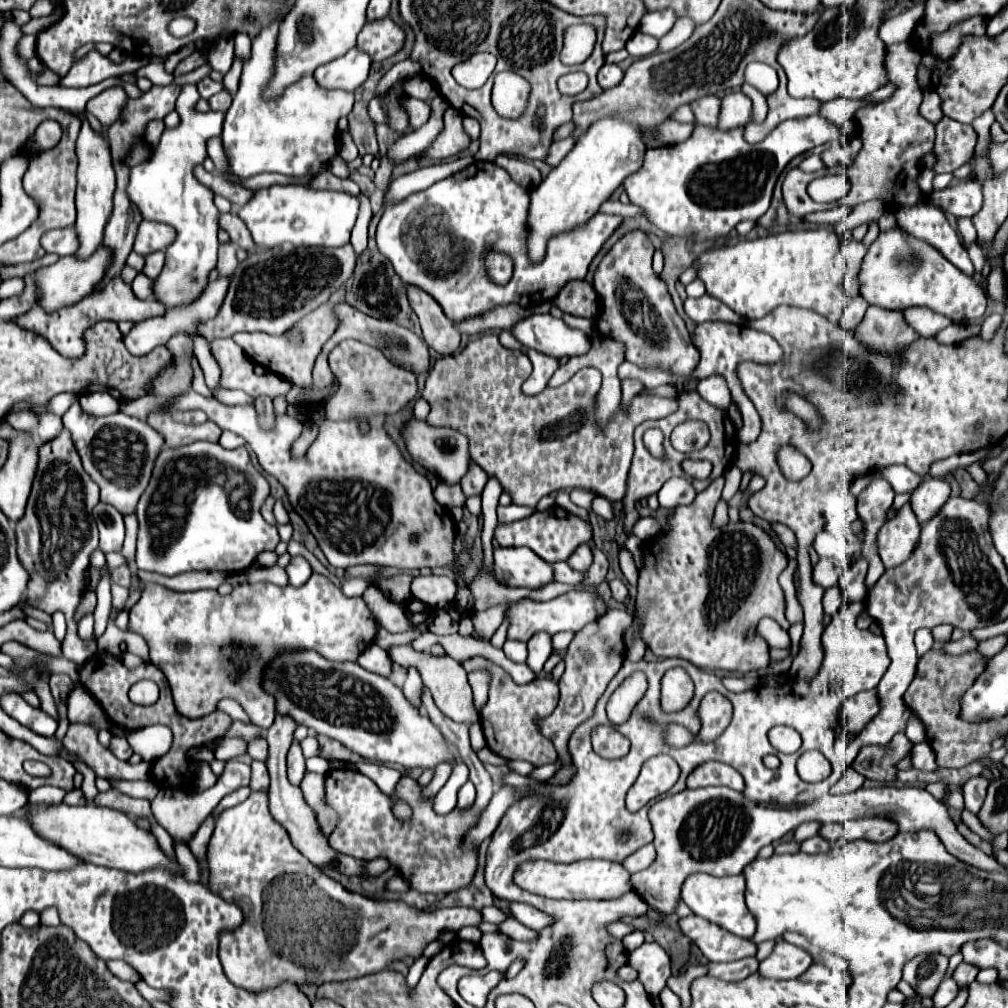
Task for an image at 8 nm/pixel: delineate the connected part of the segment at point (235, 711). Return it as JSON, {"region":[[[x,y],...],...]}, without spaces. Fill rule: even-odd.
{"region":[[[223,699],[223,701],[219,701],[219,703],[217,703],[217,709],[229,713],[231,719],[241,719],[241,721],[247,721],[247,723],[249,723],[247,715],[245,715],[245,713],[241,711],[241,707],[239,707],[235,701],[231,701],[231,699]]]}

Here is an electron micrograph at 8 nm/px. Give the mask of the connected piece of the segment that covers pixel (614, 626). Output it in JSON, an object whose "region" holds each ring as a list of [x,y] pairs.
{"region":[[[609,609],[601,619],[597,619],[597,623],[591,623],[589,627],[583,627],[581,633],[575,633],[575,639],[571,641],[567,655],[565,655],[565,673],[559,679],[559,687],[561,687],[559,705],[555,707],[555,711],[551,715],[535,721],[539,727],[539,733],[553,741],[559,757],[565,761],[565,767],[547,783],[565,783],[565,779],[569,779],[569,775],[573,775],[567,741],[581,723],[585,723],[587,719],[593,717],[599,697],[607,689],[609,681],[617,675],[617,671],[625,659],[623,633],[631,625],[631,621],[633,621],[633,617],[627,611]]]}

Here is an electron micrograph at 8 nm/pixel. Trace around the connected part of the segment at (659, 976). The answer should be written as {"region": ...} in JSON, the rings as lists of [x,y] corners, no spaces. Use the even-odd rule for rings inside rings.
{"region":[[[645,941],[641,947],[629,953],[629,965],[637,969],[639,981],[651,997],[657,997],[671,977],[671,963],[665,949],[655,941]]]}

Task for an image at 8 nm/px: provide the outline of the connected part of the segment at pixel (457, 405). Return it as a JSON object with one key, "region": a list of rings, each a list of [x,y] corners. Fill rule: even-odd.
{"region":[[[481,335],[473,341],[467,343],[467,347],[459,353],[453,353],[453,355],[445,355],[445,357],[439,357],[435,361],[435,365],[431,367],[429,375],[427,375],[427,381],[425,381],[425,389],[421,391],[421,397],[431,405],[431,411],[429,411],[429,417],[427,417],[427,423],[433,425],[433,427],[449,427],[449,429],[455,429],[455,431],[461,431],[461,433],[467,433],[469,435],[469,451],[471,451],[471,459],[489,475],[489,477],[495,477],[501,487],[511,495],[513,503],[517,505],[531,505],[535,507],[537,501],[553,491],[561,491],[561,489],[587,489],[587,491],[595,491],[597,495],[601,497],[607,497],[609,501],[621,501],[625,497],[625,489],[627,489],[627,475],[629,475],[629,465],[631,465],[631,457],[633,457],[634,449],[634,430],[639,423],[647,421],[647,419],[661,419],[661,417],[667,417],[671,413],[675,413],[679,409],[677,405],[677,399],[675,397],[659,397],[659,395],[635,395],[629,403],[629,409],[625,411],[623,409],[623,403],[619,405],[619,409],[615,411],[615,415],[611,415],[611,419],[605,423],[605,425],[599,425],[597,423],[597,393],[601,389],[601,373],[597,369],[581,369],[579,373],[575,373],[565,385],[561,387],[547,387],[545,391],[541,391],[539,395],[533,395],[533,397],[527,397],[523,391],[521,391],[521,385],[525,383],[525,379],[529,377],[531,373],[531,363],[529,363],[529,357],[523,355],[521,351],[515,351],[515,349],[507,349],[499,343],[499,337],[497,335]]]}

